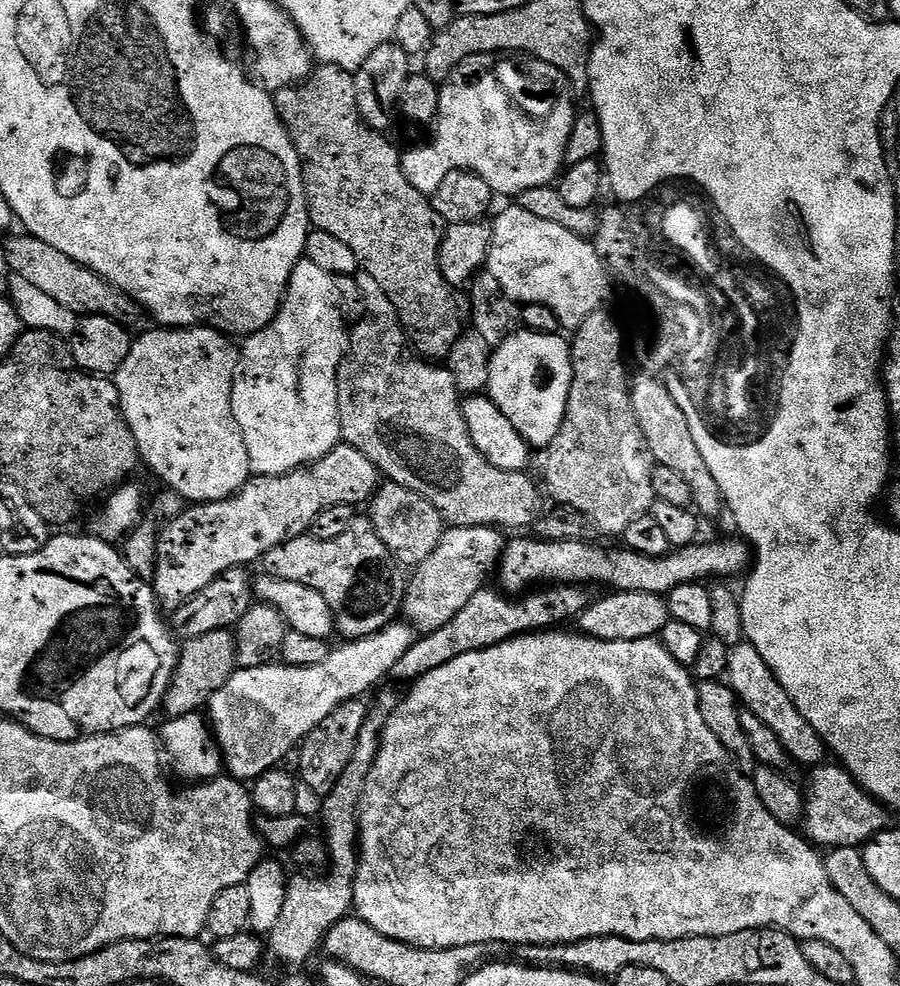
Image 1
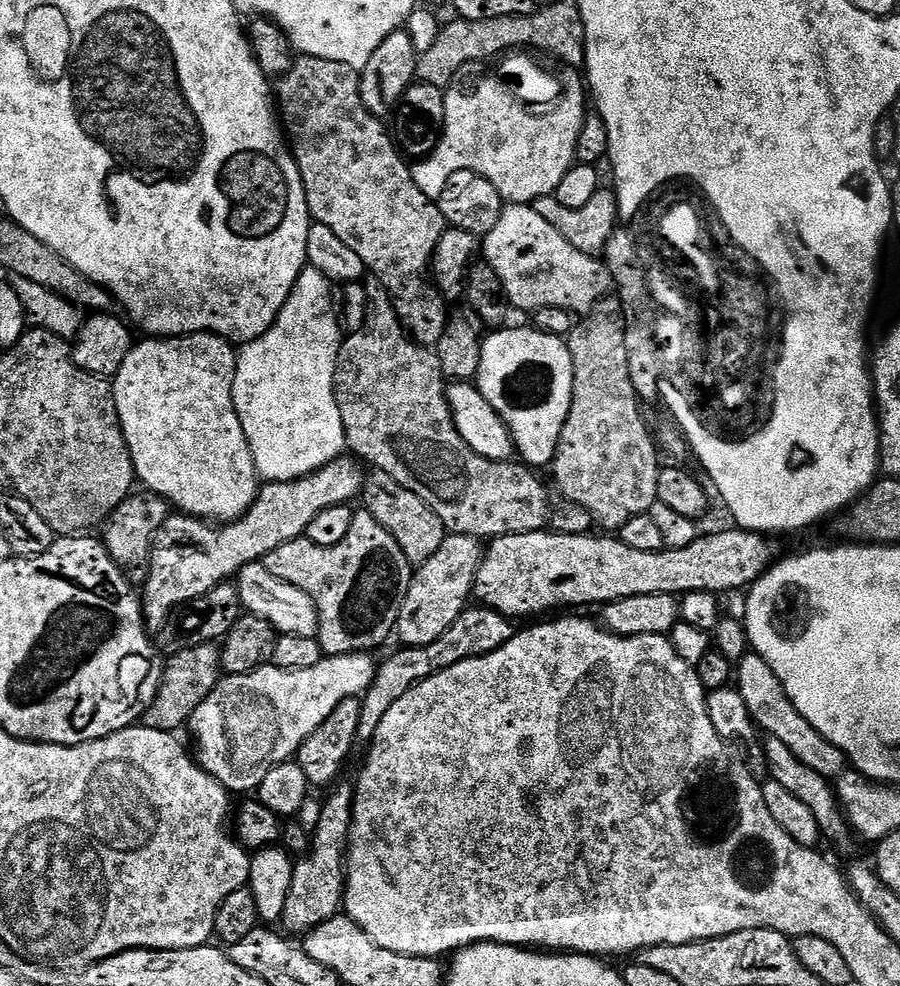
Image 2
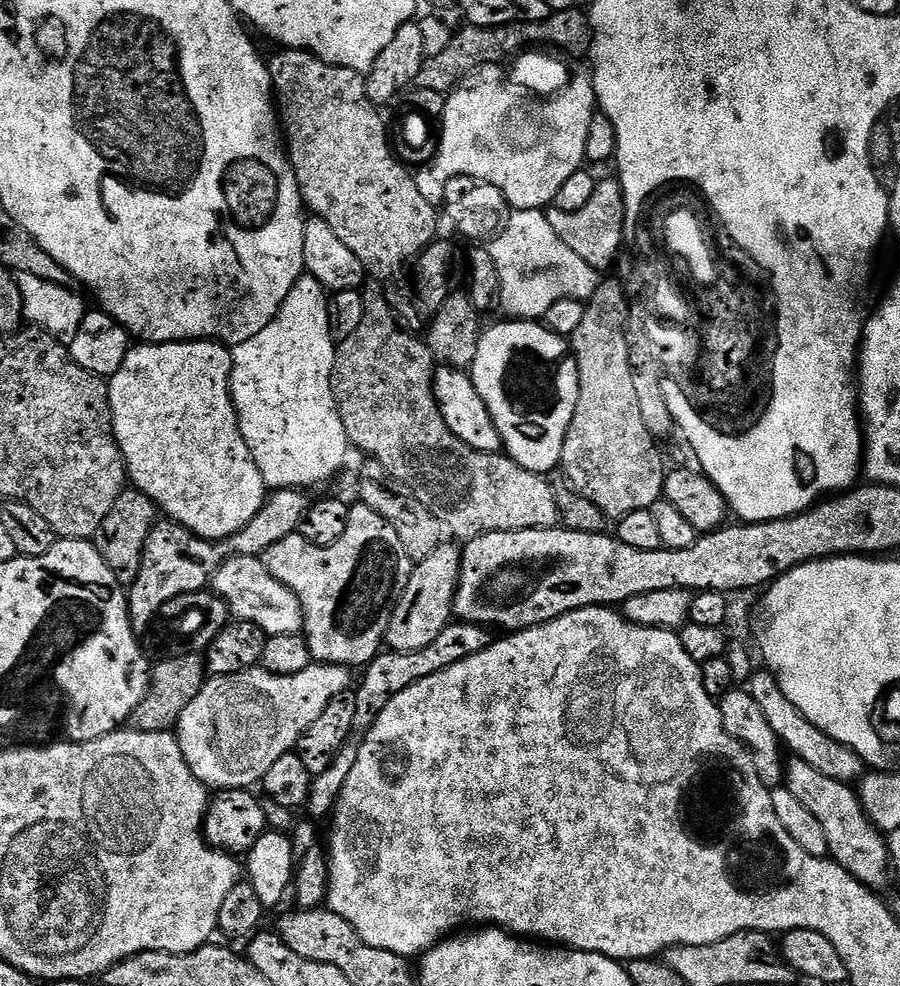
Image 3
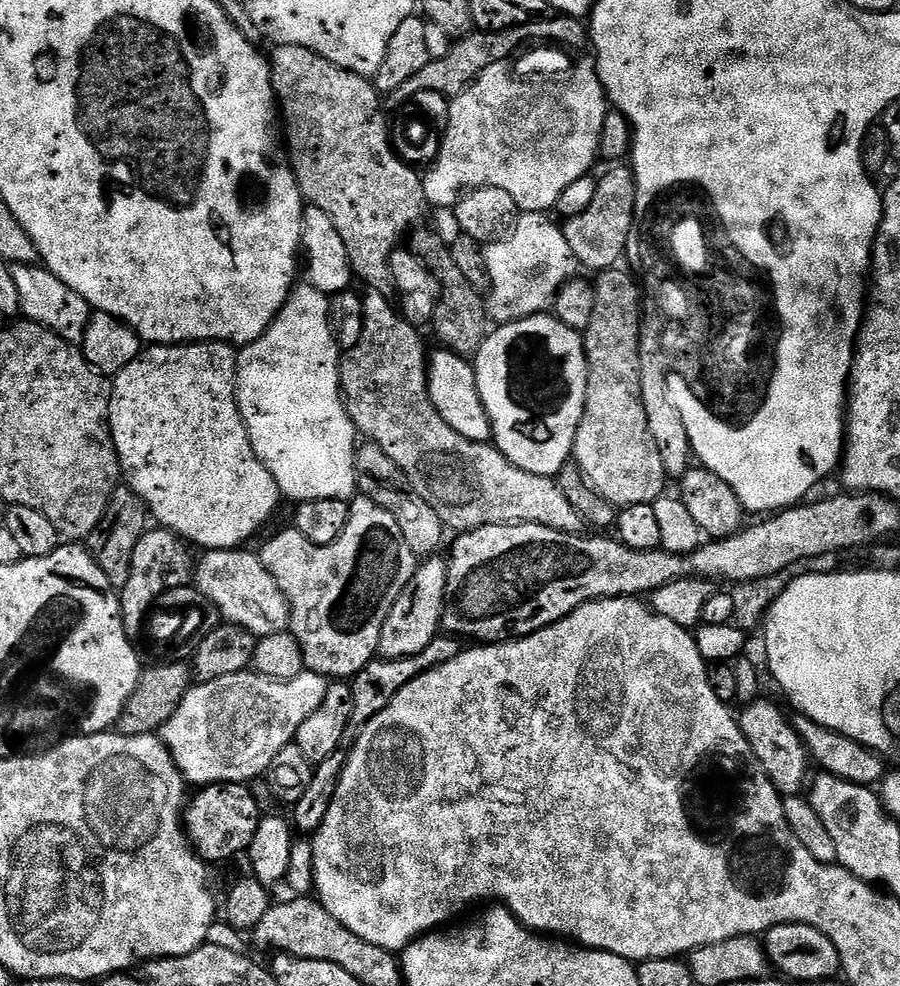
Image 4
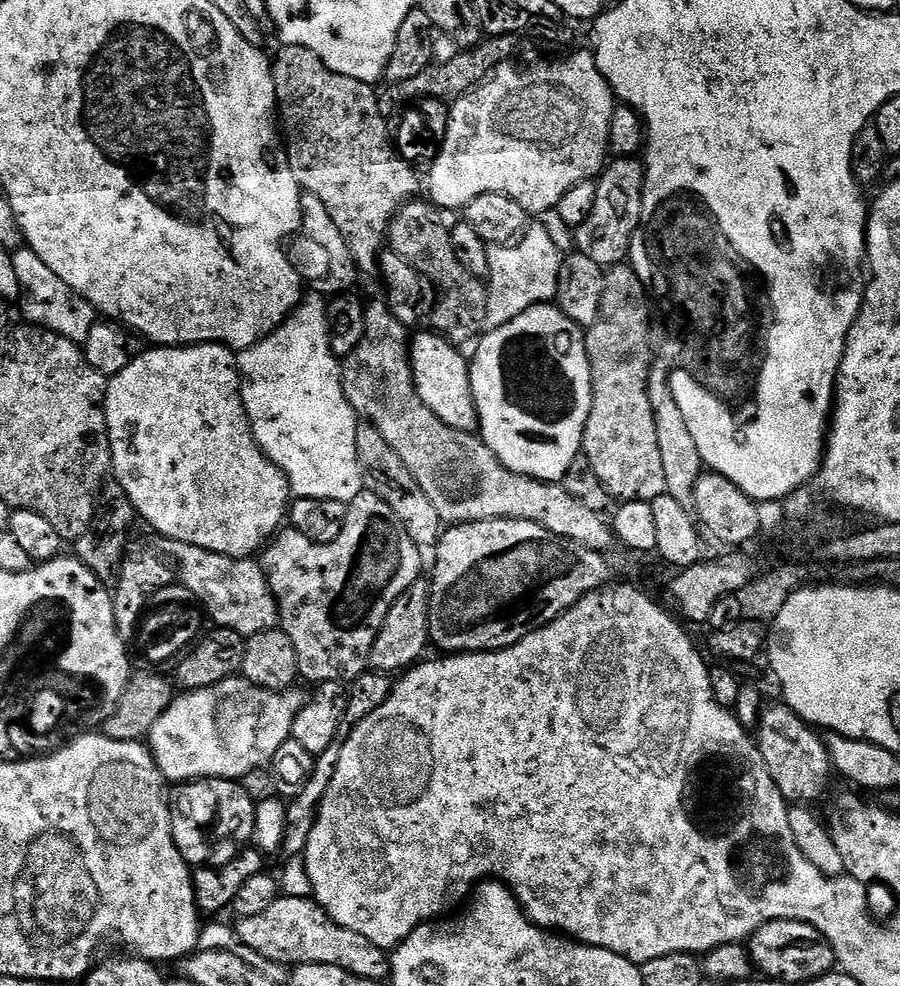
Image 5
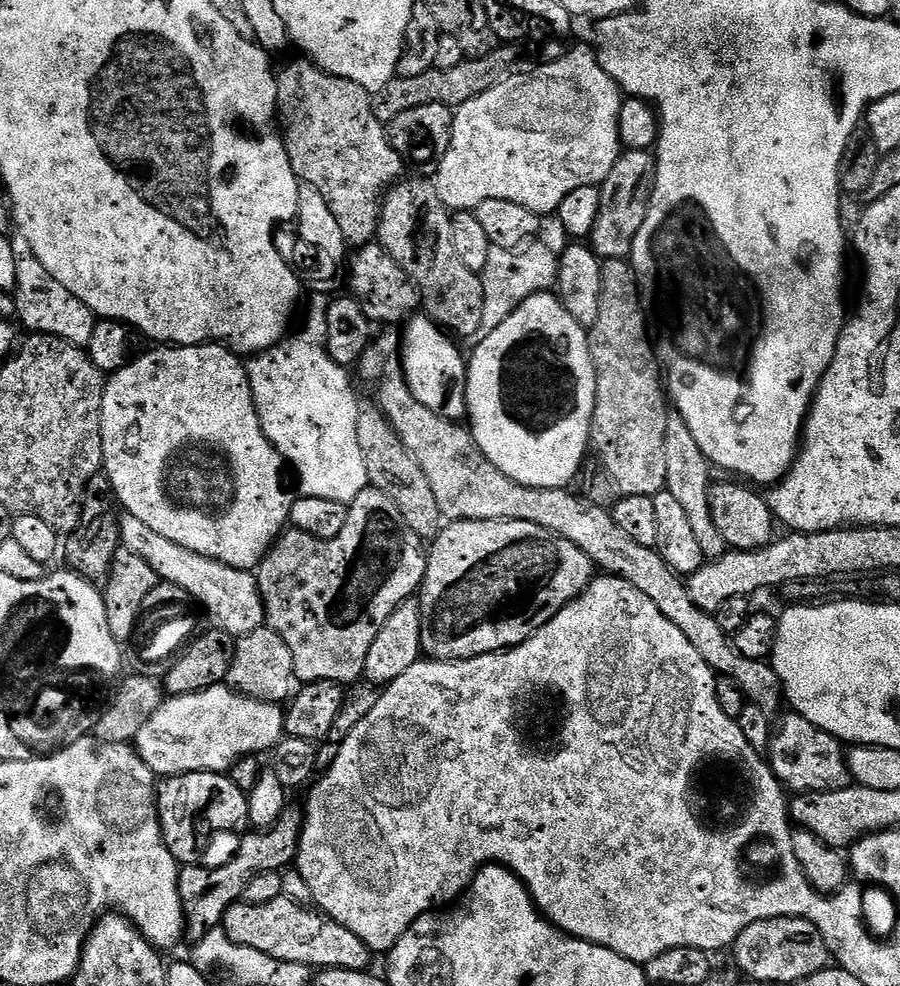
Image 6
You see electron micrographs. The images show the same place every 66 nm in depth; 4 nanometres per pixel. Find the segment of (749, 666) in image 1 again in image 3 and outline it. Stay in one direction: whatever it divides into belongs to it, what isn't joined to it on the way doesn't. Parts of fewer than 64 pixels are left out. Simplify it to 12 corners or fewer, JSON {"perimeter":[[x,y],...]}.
{"perimeter":[[753,671],[746,690],[781,745],[843,784],[864,759],[818,730],[782,694],[772,672]]}

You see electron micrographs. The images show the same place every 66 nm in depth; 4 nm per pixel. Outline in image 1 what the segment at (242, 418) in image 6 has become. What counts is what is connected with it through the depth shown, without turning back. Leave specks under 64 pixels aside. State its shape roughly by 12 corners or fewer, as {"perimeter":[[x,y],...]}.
{"perimeter":[[213,328],[132,341],[114,383],[143,467],[186,502],[253,475],[240,348]]}

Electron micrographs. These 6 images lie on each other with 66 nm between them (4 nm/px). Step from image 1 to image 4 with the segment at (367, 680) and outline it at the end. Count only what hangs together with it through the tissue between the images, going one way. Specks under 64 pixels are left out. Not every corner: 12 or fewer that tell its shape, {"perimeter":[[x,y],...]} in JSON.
{"perimeter":[[330,681],[189,688],[162,739],[189,785],[248,784]]}

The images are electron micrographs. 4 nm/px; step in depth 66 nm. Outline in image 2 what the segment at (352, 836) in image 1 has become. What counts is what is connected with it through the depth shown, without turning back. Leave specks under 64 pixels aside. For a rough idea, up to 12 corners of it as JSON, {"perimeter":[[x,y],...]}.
{"perimeter":[[355,793],[323,797],[308,852],[292,865],[285,933],[334,918],[344,903]]}

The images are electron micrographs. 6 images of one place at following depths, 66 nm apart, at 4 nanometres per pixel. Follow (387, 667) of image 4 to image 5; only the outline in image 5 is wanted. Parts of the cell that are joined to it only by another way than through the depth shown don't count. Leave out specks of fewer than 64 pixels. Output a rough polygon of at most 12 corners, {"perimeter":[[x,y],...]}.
{"perimeter":[[391,675],[348,684],[334,746],[316,757],[304,791],[287,801],[285,857],[301,855],[334,782],[342,746],[390,698]]}

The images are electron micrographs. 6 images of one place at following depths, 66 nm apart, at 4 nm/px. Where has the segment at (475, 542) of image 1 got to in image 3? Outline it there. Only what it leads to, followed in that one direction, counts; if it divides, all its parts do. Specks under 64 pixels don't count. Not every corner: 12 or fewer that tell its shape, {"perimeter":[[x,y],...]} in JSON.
{"perimeter":[[459,543],[415,561],[384,635],[422,650],[453,619]]}

